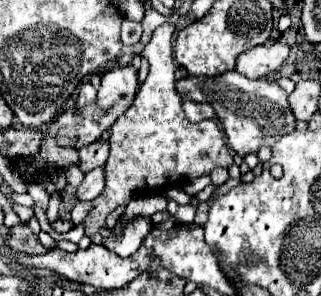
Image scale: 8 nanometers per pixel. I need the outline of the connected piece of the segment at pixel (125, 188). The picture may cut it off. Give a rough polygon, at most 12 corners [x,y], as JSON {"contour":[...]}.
{"contour":[[177,24],[153,32],[135,102],[109,130],[99,234],[139,186],[183,184],[233,156],[213,118],[191,124],[173,76]]}

